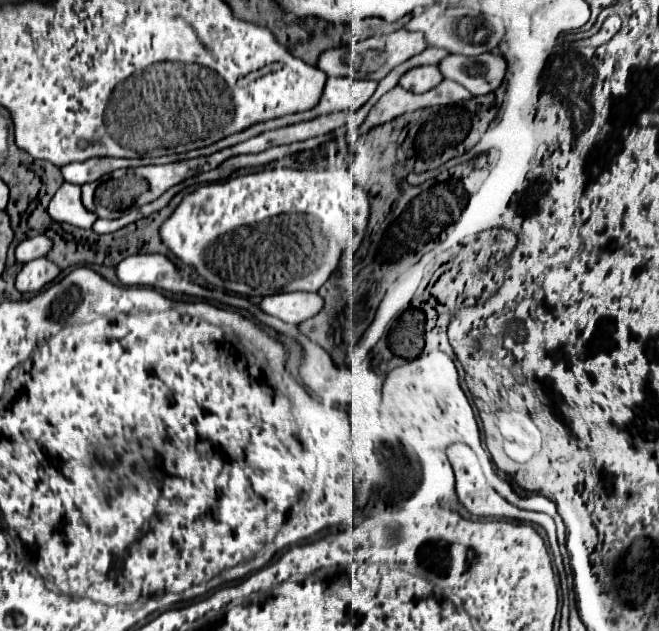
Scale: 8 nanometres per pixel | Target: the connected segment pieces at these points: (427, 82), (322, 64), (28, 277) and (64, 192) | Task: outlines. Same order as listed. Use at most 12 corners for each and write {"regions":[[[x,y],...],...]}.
{"regions":[[[424,65],[408,71],[400,87],[412,93],[426,93],[444,75],[436,65]],[[400,29],[324,51],[326,75],[382,81],[422,53],[426,37]],[[42,257],[22,267],[16,289],[40,291],[60,275],[60,267]],[[64,183],[48,205],[58,223],[92,229],[98,219],[82,205],[80,185]]]}

